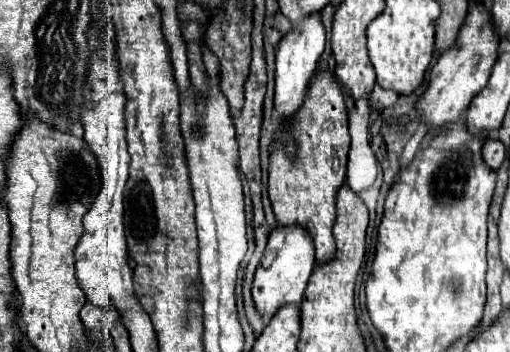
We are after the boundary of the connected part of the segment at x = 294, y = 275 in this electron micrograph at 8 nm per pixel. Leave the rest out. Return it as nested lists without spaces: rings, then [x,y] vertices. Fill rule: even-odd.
[[[276,227],[270,233],[262,263],[254,273],[252,299],[258,315],[276,315],[284,305],[298,305],[314,269],[314,243],[304,229],[298,227]]]

